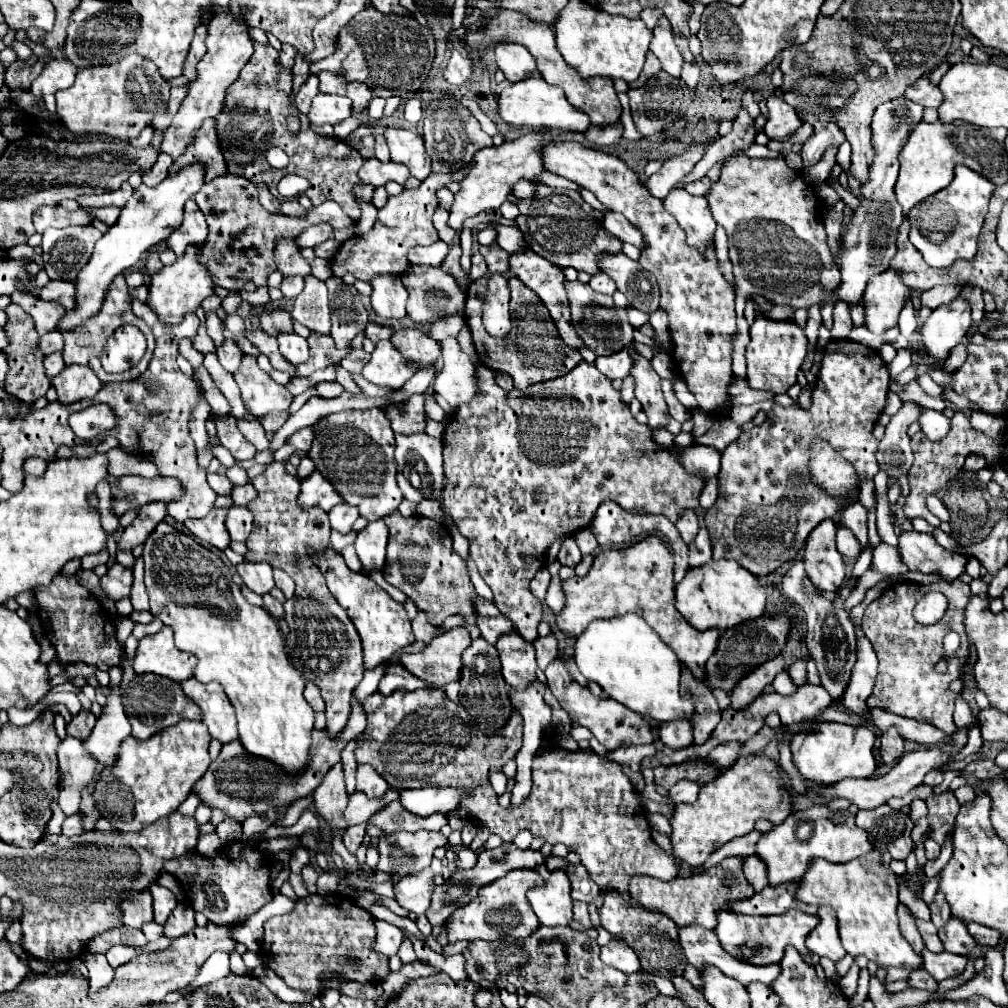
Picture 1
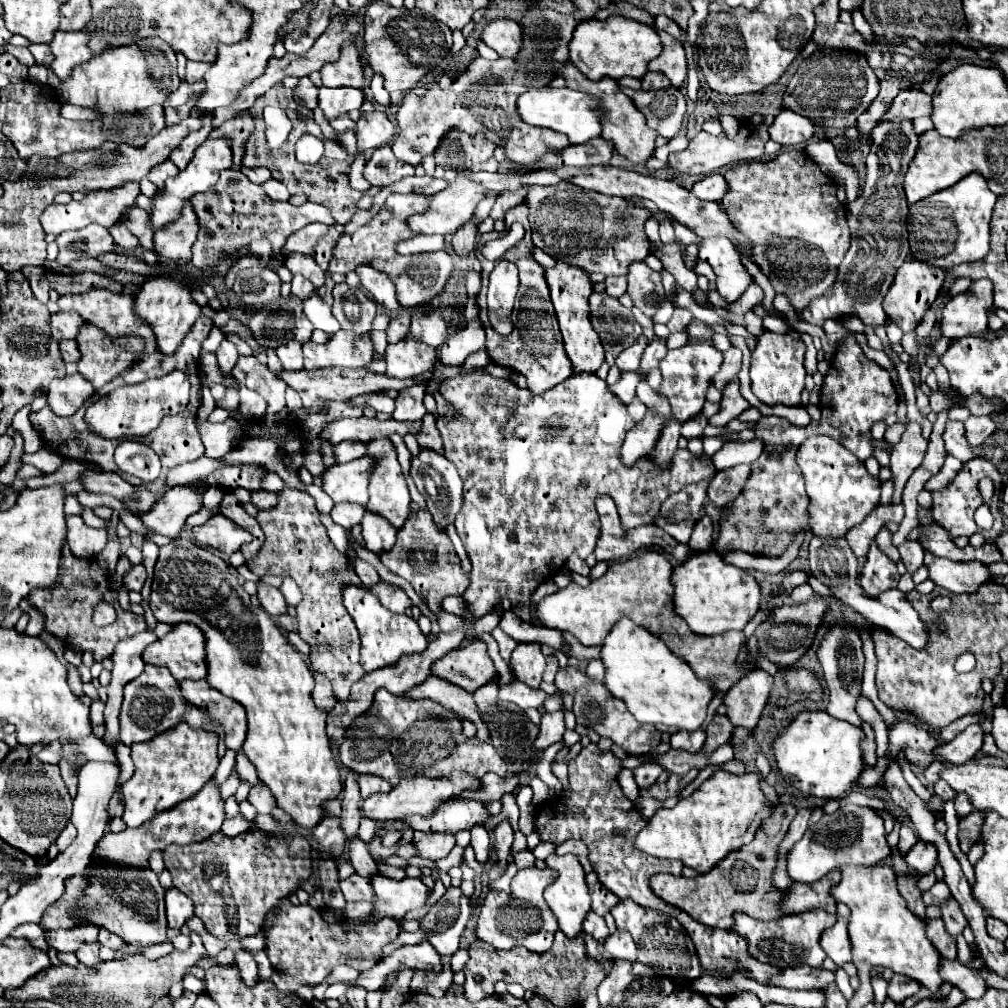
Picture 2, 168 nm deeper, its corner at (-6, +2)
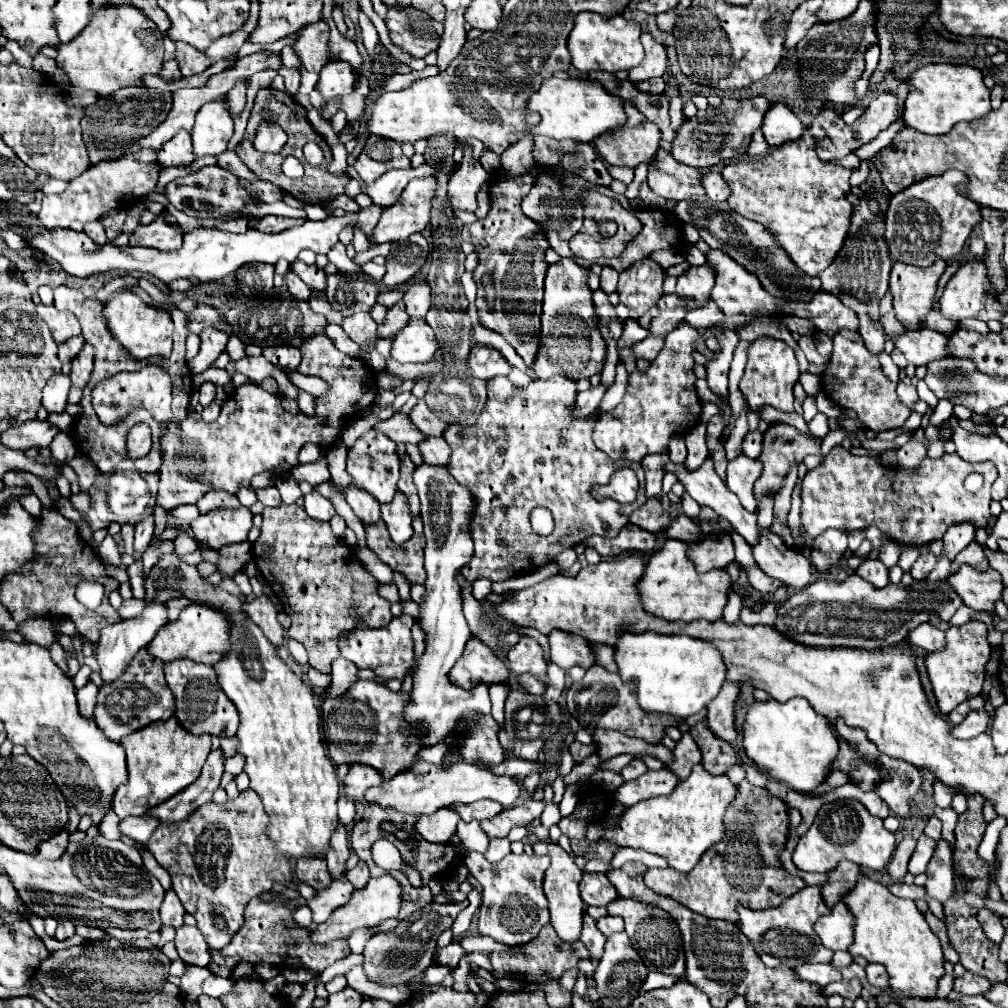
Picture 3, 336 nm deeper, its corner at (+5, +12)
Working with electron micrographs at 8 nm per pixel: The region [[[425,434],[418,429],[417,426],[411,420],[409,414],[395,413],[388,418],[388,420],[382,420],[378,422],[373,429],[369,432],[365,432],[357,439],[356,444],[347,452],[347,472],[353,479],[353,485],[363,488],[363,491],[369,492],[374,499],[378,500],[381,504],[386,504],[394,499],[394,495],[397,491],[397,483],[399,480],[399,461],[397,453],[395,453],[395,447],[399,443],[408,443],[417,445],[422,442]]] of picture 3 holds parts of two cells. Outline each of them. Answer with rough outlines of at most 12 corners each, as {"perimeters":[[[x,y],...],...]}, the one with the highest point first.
{"perimeters":[[[392,414],[373,429],[397,444],[417,445],[425,434],[409,414]],[[374,429],[347,452],[353,485],[381,504],[399,480],[398,444]]]}

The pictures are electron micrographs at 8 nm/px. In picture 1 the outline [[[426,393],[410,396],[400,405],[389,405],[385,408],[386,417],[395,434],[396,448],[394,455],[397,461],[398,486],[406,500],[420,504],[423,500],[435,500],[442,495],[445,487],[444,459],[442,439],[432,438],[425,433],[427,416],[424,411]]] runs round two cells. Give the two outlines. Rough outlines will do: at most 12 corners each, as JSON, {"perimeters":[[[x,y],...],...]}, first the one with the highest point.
{"perimeters":[[[426,393],[385,408],[395,435],[425,433]],[[395,435],[406,500],[435,500],[445,487],[442,439]]]}

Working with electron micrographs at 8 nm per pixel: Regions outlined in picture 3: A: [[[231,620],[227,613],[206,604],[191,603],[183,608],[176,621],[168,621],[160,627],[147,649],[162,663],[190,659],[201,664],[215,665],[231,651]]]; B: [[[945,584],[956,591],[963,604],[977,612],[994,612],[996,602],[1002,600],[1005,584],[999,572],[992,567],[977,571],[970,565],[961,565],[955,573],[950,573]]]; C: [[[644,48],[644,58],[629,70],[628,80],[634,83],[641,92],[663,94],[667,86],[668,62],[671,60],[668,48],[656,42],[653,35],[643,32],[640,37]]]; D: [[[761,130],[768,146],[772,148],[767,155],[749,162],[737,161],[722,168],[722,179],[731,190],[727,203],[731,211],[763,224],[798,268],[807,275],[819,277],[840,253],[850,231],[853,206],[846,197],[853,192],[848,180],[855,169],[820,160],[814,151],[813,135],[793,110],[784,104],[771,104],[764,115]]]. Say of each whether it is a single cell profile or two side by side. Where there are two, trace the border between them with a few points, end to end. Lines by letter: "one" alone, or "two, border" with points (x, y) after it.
A: one
B: one
C: two, border (664, 78), (657, 76), (638, 81), (635, 85)
D: two, border (806, 128), (797, 140), (772, 148)

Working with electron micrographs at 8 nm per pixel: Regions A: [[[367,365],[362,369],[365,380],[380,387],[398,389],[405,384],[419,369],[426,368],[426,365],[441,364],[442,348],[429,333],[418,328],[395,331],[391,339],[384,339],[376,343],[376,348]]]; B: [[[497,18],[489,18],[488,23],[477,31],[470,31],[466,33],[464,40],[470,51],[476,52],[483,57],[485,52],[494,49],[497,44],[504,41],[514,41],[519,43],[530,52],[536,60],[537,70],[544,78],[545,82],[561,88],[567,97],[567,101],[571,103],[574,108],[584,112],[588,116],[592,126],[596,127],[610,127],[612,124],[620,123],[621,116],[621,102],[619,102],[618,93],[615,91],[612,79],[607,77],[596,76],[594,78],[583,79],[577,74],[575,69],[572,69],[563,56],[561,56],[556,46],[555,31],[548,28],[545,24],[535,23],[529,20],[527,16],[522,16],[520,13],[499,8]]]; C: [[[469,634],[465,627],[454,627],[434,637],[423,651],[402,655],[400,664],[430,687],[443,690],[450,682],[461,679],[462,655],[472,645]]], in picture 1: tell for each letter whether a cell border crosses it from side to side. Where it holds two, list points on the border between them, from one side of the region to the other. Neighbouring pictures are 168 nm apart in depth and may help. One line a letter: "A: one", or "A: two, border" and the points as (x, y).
A: two, border (390, 339), (405, 355), (419, 368)
B: one
C: one

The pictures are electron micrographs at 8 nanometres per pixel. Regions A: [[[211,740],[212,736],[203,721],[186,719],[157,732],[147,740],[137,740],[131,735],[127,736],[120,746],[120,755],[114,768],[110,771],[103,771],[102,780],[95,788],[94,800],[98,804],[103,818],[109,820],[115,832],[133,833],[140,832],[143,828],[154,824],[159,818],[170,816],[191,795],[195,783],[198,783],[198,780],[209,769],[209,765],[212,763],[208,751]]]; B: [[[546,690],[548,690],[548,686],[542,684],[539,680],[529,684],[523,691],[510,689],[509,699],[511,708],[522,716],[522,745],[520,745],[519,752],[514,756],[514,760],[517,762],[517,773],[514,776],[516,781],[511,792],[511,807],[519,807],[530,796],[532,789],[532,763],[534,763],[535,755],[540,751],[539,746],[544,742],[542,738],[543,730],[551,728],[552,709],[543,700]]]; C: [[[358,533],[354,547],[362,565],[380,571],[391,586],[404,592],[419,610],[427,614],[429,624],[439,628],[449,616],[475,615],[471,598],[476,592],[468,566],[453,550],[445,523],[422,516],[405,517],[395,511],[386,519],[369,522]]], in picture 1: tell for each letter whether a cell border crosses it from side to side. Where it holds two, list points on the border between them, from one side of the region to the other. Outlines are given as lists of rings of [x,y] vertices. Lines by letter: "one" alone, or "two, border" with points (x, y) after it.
A: one
B: one
C: two, border (384, 519), (388, 530), (388, 539), (385, 549), (385, 561), (380, 571)

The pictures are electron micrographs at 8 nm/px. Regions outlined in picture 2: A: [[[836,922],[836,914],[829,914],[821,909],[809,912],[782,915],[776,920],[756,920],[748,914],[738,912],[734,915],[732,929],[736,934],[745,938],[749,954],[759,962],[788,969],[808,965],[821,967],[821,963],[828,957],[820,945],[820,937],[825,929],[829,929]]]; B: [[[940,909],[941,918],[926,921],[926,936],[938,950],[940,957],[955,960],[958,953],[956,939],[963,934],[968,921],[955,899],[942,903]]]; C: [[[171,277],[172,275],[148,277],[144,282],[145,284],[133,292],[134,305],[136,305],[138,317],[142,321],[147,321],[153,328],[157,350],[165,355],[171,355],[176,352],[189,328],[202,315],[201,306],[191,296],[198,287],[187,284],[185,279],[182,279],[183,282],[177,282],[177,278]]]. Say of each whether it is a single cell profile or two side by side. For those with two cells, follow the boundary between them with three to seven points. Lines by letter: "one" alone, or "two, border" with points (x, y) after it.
A: one
B: two, border (941, 917), (944, 927), (955, 939)
C: one

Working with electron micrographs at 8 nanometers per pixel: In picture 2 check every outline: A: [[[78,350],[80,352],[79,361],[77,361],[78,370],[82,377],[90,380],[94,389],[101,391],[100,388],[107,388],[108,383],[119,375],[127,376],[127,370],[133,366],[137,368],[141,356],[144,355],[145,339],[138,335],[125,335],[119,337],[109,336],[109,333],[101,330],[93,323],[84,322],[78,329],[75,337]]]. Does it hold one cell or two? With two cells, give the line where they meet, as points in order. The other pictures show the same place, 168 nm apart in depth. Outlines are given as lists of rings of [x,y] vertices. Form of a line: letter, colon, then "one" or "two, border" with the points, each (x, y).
A: one

